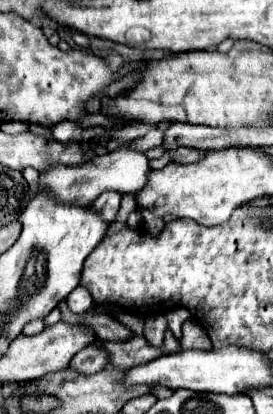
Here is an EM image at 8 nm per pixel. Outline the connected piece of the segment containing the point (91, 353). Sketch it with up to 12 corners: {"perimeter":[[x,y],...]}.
{"perimeter":[[102,342],[80,350],[70,368],[94,374],[110,362]]}

